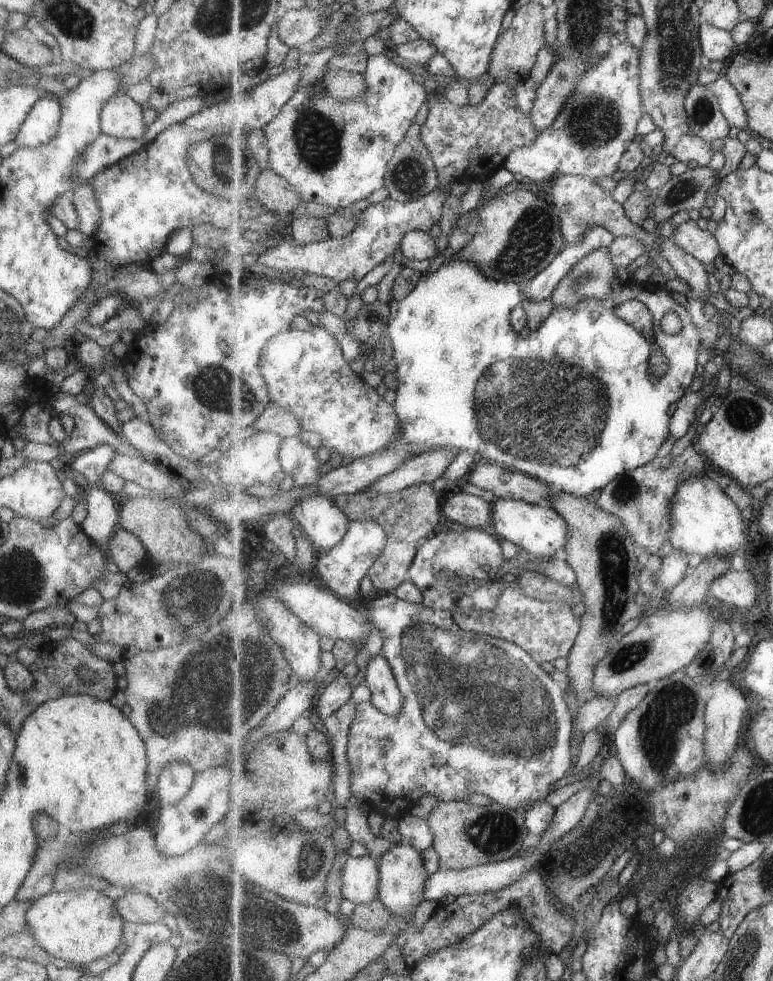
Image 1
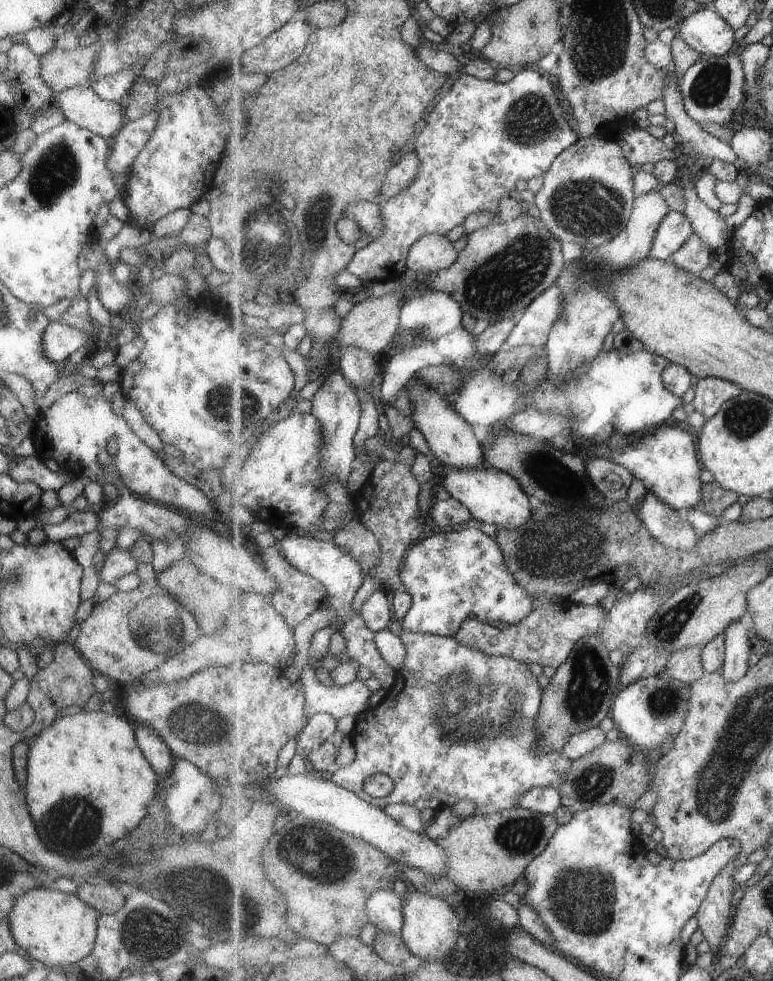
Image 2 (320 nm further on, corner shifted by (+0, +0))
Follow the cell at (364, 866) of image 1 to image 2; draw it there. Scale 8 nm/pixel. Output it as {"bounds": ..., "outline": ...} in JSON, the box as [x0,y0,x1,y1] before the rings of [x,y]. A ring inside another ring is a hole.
{"bounds":[367,890,404,936],"outline":[[[378,890],[367,901],[368,917],[377,930],[402,936],[404,900],[392,890]]]}

